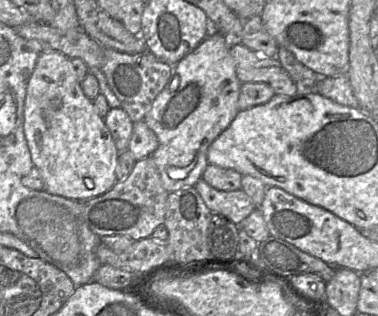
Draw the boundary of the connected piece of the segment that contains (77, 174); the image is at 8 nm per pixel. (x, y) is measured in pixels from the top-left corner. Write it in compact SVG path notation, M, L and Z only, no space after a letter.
M43 51L37 59L27 84L24 135L47 193L85 201L116 184L119 150L94 102L84 94L70 59L61 52Z

